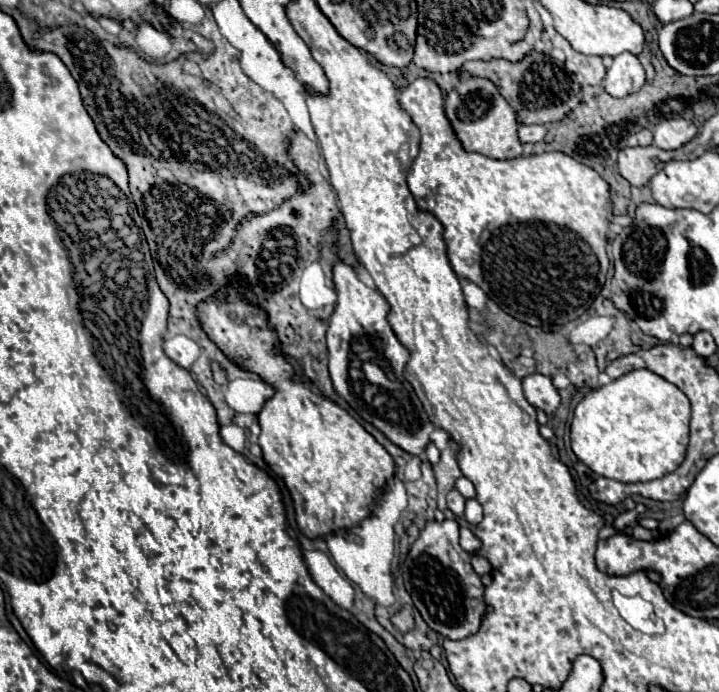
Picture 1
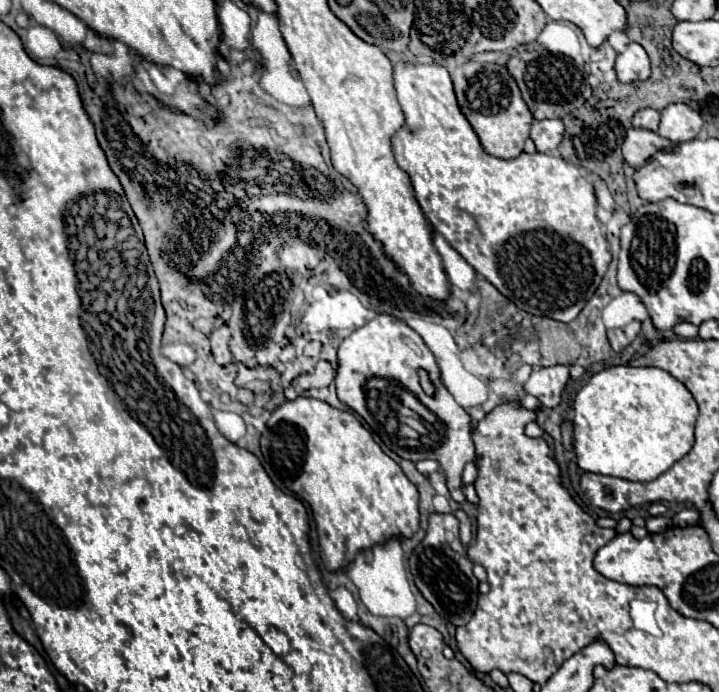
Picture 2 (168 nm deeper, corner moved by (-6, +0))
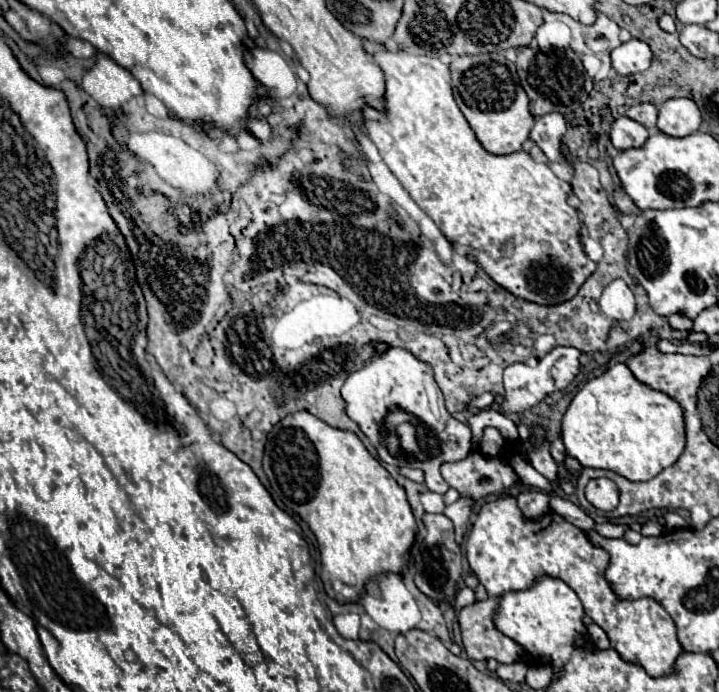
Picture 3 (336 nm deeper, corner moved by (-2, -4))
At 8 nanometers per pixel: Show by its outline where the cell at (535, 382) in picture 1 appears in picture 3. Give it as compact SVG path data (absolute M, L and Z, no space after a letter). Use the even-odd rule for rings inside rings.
M555 346L549 354L545 354L539 360L537 366L529 366L529 364L523 364L523 362L509 364L505 368L505 374L503 374L505 396L499 402L499 412L503 412L503 414L515 414L515 412L529 410L529 408L537 406L551 392L567 388L567 384L579 374L579 366L581 366L579 364L579 356L581 356L581 352L577 348Z

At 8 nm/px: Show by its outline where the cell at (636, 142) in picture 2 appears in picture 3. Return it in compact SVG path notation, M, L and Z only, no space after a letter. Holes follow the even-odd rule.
M621 116L611 124L611 142L617 150L627 150L631 146L643 146L643 142L647 140L647 134L649 132L639 122L627 116Z

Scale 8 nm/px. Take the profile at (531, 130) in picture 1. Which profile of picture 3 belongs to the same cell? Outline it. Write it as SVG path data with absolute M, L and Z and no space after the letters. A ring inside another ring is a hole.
M551 112L535 120L535 126L531 130L531 140L537 142L537 146L547 156L549 162L563 162L561 138L565 134L565 128L567 128L565 116L559 112Z

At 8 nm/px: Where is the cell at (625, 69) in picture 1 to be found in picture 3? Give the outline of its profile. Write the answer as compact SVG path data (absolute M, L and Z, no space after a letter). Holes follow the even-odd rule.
M631 38L629 42L623 42L611 52L613 68L617 70L617 74L623 74L623 76L647 70L651 64L651 58L653 58L653 52L649 44L639 38Z

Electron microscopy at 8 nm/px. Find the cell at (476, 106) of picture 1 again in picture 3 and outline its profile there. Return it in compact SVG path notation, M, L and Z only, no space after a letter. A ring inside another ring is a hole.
M491 54L455 56L451 62L451 76L455 102L471 124L481 146L491 154L511 154L521 150L535 120L529 112L529 98L519 84L515 64L505 56L493 58Z

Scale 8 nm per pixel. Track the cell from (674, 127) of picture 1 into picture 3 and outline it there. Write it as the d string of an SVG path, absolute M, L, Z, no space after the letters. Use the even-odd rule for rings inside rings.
M669 98L659 108L657 128L671 136L687 136L699 130L701 126L701 112L691 98Z

